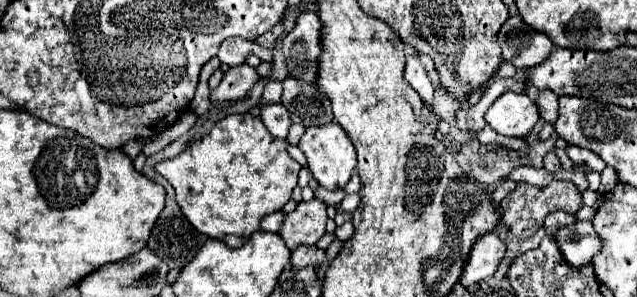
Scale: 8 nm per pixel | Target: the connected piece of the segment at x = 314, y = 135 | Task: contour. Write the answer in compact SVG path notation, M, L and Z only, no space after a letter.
M329 123L323 127L307 127L305 135L299 141L299 149L305 153L309 169L321 187L325 187L329 191L345 189L345 185L349 183L349 179L355 171L357 159L355 159L353 143L347 139L347 133L337 123Z

